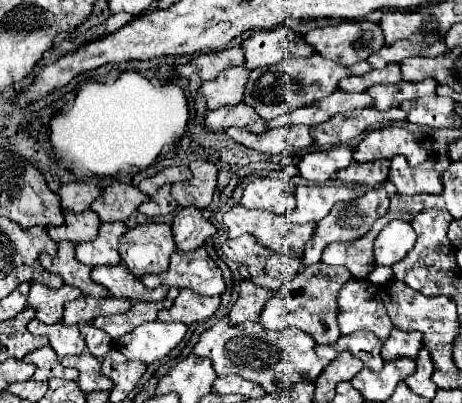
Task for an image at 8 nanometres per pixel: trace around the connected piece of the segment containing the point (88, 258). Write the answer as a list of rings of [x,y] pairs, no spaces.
[[[111,222],[103,224],[101,232],[91,242],[81,242],[75,246],[77,260],[87,266],[114,266],[121,262],[121,256],[117,252],[119,238],[125,234],[127,226],[123,222]]]

